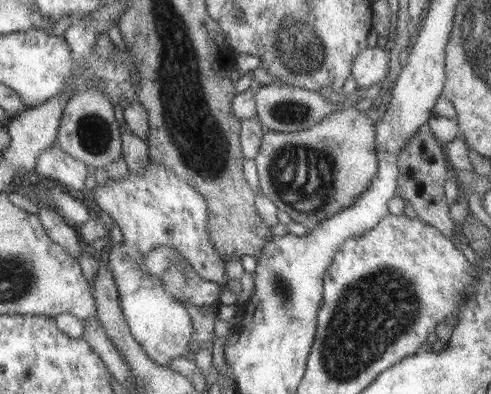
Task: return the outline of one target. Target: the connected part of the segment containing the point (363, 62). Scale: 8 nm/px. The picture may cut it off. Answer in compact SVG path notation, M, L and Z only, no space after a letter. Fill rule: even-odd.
M368 46L354 58L351 77L356 80L358 88L369 88L386 79L388 64L389 55L386 54L386 49Z

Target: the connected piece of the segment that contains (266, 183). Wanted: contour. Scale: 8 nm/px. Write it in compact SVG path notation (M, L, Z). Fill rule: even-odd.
M350 107L326 115L322 121L303 131L281 133L265 130L254 158L261 192L274 202L278 209L287 212L294 222L300 222L312 232L318 223L352 206L369 188L370 182L376 176L378 159L374 144L376 142L374 124L375 117L368 110Z

